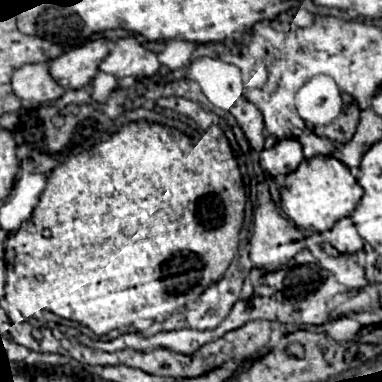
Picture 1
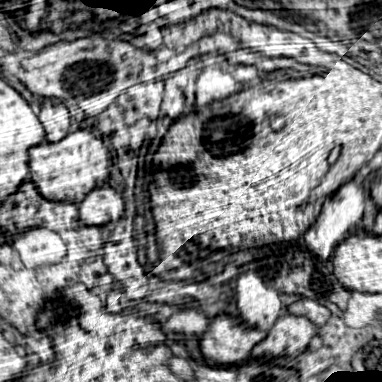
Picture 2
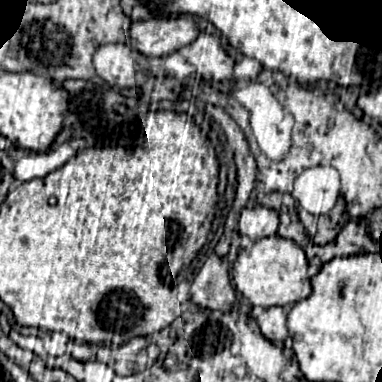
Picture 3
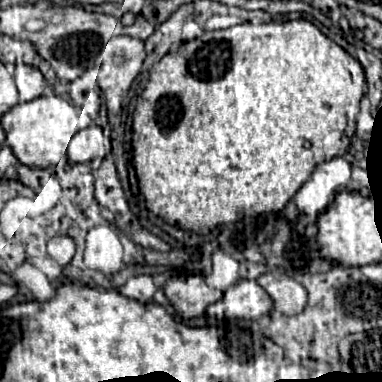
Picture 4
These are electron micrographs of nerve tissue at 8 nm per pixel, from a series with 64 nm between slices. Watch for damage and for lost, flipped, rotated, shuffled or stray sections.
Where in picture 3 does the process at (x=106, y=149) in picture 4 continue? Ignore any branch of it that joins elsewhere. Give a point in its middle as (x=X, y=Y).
(x=255, y=222)

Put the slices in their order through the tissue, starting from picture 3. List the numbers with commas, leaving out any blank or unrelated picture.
3, 1, 4, 2

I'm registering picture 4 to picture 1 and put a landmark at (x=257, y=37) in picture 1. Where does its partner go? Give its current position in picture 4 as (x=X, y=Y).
(x=55, y=286)

